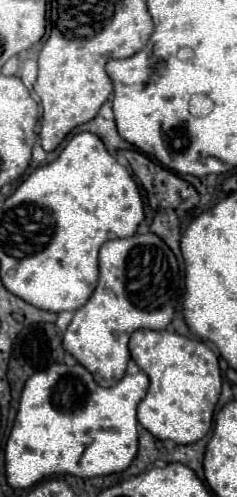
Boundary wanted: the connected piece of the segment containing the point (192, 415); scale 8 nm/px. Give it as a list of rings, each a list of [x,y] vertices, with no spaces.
[[[137,329],[129,339],[129,353],[131,359],[139,365],[139,369],[149,377],[147,395],[141,399],[137,407],[139,423],[157,439],[171,439],[179,445],[189,445],[199,441],[213,423],[213,411],[221,393],[221,371],[215,353],[197,339],[187,339],[177,333],[169,331],[151,331],[151,329]]]

